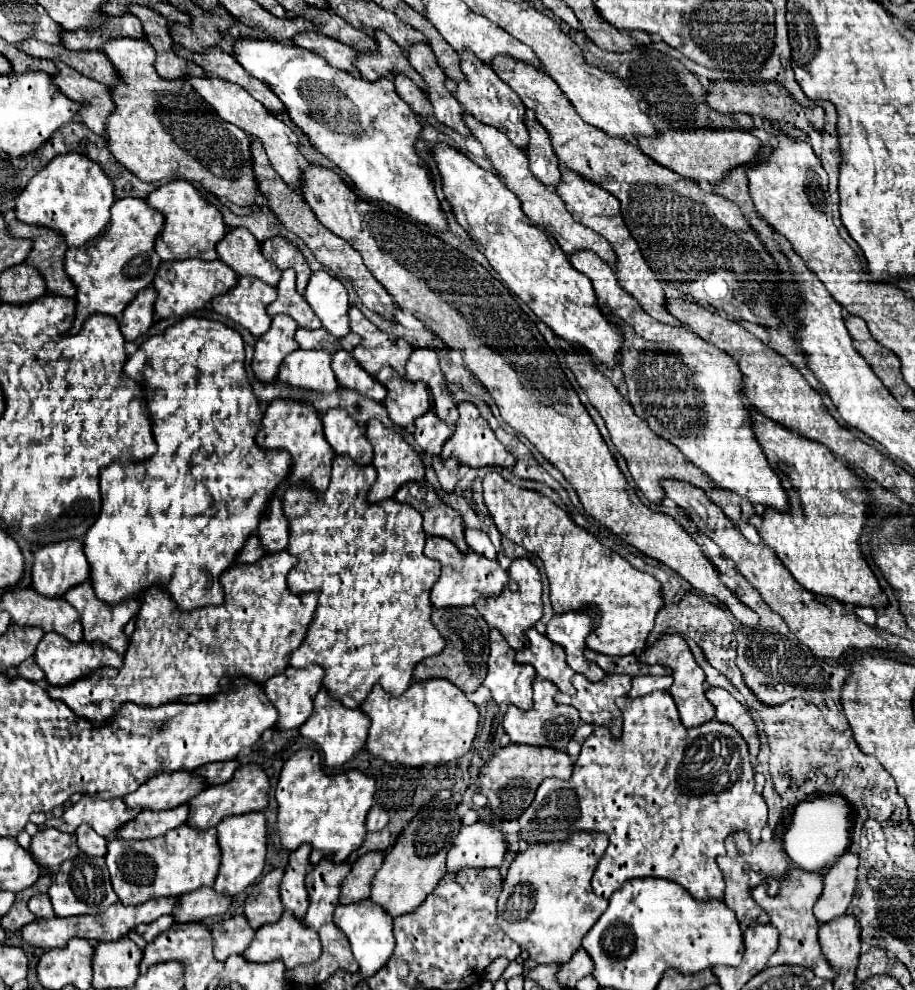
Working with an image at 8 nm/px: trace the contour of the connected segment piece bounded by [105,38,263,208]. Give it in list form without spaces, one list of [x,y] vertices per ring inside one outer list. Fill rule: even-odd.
[[[111,40],[105,44],[105,54],[113,62],[113,66],[119,70],[121,78],[125,80],[123,86],[111,88],[111,96],[117,104],[117,110],[107,120],[107,144],[111,154],[137,178],[143,182],[159,182],[171,176],[183,176],[191,182],[199,182],[205,190],[211,190],[217,198],[225,198],[227,202],[241,206],[241,208],[255,208],[259,206],[261,192],[259,184],[253,172],[253,160],[251,160],[251,140],[249,136],[219,118],[219,114],[191,88],[185,80],[165,80],[155,72],[155,50],[151,50],[151,44],[147,40]]]

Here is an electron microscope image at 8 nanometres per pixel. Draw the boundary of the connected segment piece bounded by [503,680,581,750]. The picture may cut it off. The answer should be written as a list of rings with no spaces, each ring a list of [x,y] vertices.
[[[535,680],[533,682],[533,708],[523,712],[517,710],[515,706],[509,706],[505,720],[503,720],[503,728],[509,734],[511,742],[517,744],[531,744],[531,746],[549,746],[549,748],[557,748],[557,750],[565,750],[569,740],[573,738],[575,730],[581,724],[579,712],[573,706],[561,706],[553,700],[553,696],[557,694],[557,686],[553,682],[547,680]]]

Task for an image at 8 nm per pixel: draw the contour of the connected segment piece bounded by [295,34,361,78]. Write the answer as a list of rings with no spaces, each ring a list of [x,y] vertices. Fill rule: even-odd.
[[[297,34],[295,44],[319,54],[333,68],[339,68],[339,70],[351,74],[353,78],[361,78],[361,74],[355,66],[355,60],[359,54],[353,48],[349,48],[347,44],[333,40],[333,38],[327,38],[325,34]]]

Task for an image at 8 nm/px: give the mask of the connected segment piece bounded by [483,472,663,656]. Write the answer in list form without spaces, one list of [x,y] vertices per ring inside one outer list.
[[[489,472],[483,478],[483,500],[499,532],[543,560],[551,586],[553,614],[597,610],[597,626],[587,636],[589,650],[607,656],[627,656],[645,648],[655,614],[663,606],[661,586],[651,574],[639,572],[617,552],[603,546],[547,496],[519,488],[497,472]]]

